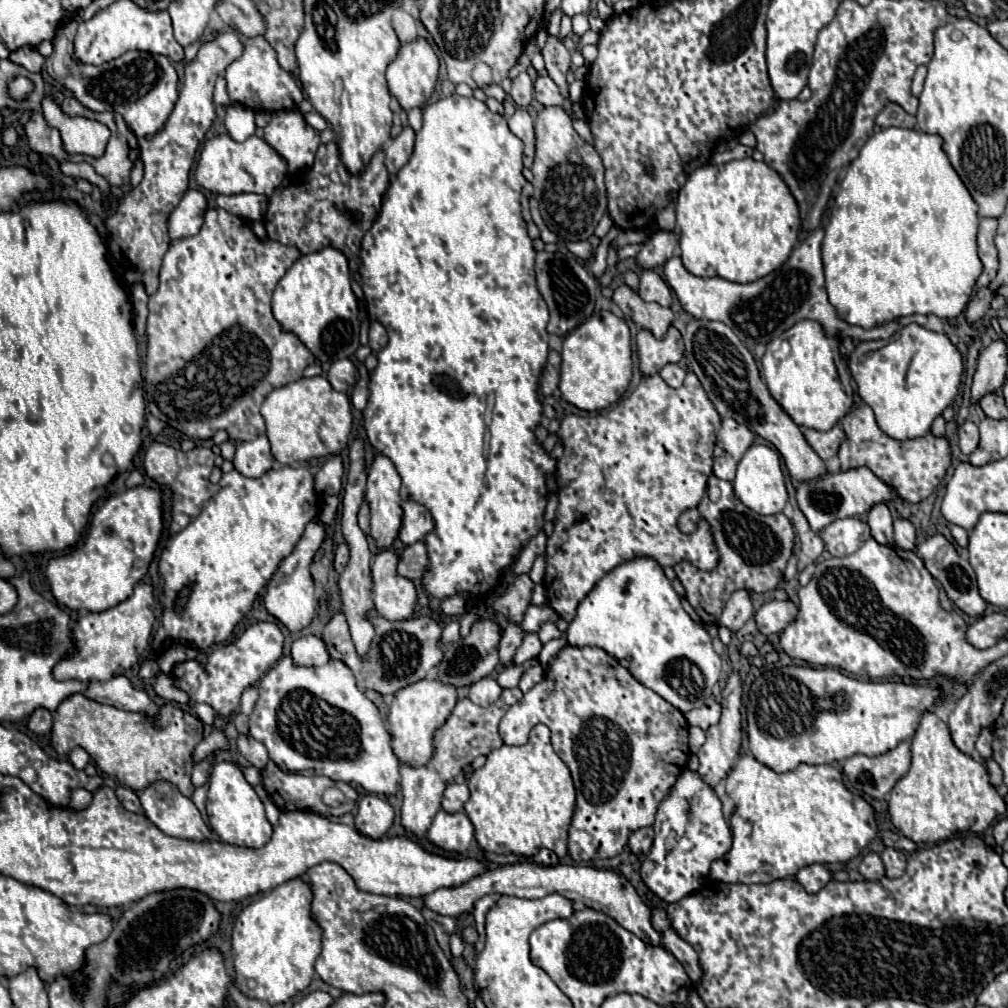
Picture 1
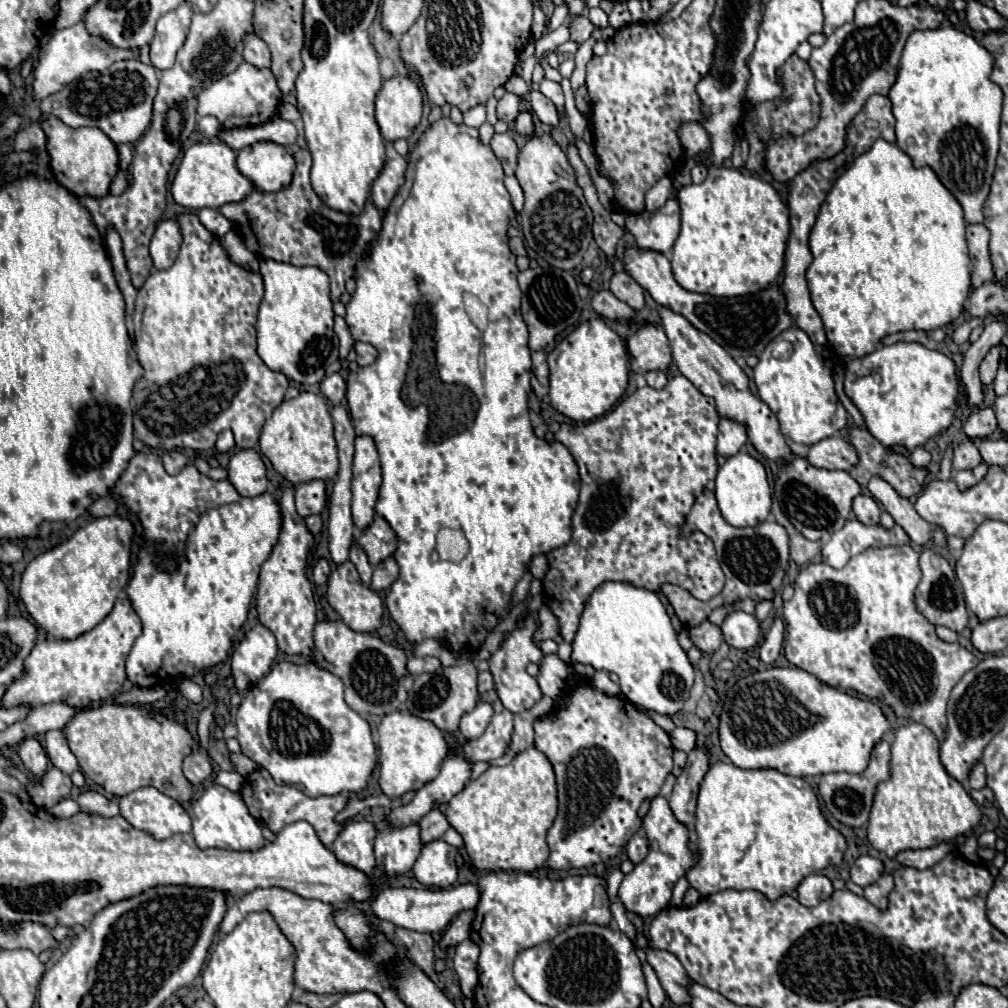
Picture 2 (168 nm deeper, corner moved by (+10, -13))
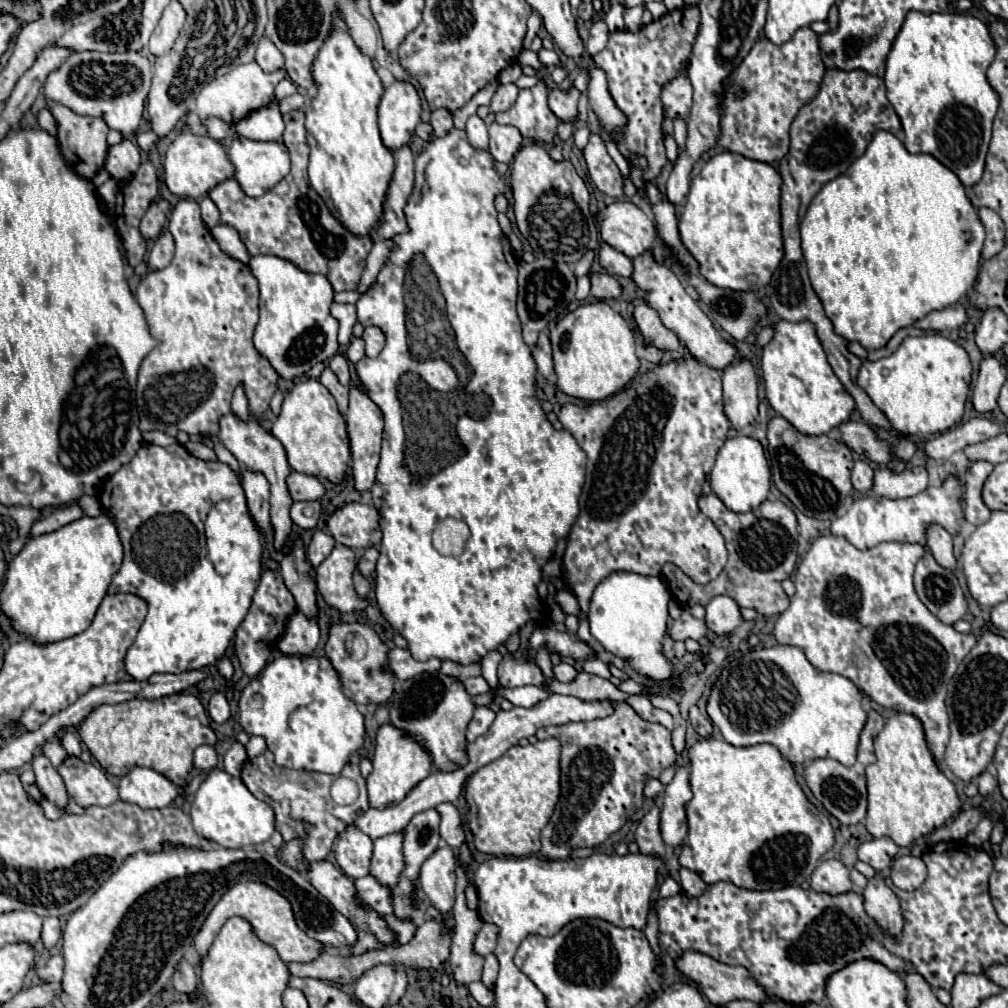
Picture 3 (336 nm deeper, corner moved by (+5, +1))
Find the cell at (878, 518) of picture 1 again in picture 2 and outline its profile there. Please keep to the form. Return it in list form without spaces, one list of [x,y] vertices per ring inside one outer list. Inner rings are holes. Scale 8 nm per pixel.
[[[856,496],[854,504],[852,504],[852,512],[858,520],[862,520],[862,524],[880,524],[880,508],[876,504],[876,500],[872,496]]]

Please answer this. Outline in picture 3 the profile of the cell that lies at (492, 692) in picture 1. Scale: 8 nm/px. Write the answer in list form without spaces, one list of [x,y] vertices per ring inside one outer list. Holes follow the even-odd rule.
[[[479,706],[467,726],[467,742],[473,742],[481,734],[485,734],[489,730],[489,726],[493,724],[493,720],[495,720],[495,712],[487,706]]]

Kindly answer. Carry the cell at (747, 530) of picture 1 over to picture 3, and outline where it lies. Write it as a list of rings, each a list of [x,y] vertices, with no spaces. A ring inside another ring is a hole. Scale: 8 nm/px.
[[[715,494],[699,498],[699,508],[705,516],[711,518],[711,522],[723,534],[729,560],[723,572],[719,574],[719,578],[711,580],[705,586],[695,584],[677,566],[665,564],[663,578],[671,594],[675,594],[675,598],[683,606],[693,606],[693,604],[705,606],[713,596],[725,594],[733,598],[741,608],[753,608],[757,614],[763,614],[763,616],[775,616],[787,610],[789,596],[783,592],[781,582],[791,576],[795,562],[797,562],[797,546],[795,546],[795,520],[797,518],[793,510],[779,500],[775,502],[767,500],[759,506],[759,518],[753,512],[737,514],[725,508],[725,504]]]

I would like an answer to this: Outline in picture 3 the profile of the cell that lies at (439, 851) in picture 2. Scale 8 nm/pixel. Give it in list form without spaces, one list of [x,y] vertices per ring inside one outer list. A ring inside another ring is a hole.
[[[437,848],[423,864],[421,890],[443,916],[443,934],[453,932],[455,918],[451,914],[455,904],[455,854],[451,848]]]

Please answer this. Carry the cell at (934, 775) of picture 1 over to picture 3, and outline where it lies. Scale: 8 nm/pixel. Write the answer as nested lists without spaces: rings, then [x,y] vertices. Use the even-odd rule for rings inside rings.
[[[905,712],[887,718],[885,728],[873,740],[875,762],[865,768],[867,822],[871,836],[889,836],[897,846],[911,846],[953,818],[963,802],[953,782],[935,764],[925,742],[921,722]]]

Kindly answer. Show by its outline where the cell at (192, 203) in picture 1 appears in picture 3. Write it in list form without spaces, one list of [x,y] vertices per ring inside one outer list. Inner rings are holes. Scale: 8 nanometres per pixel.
[[[163,232],[155,240],[155,244],[153,244],[151,252],[149,252],[149,260],[147,260],[149,270],[163,270],[163,268],[167,268],[171,258],[173,258],[173,252],[175,252],[173,236],[169,232]]]

